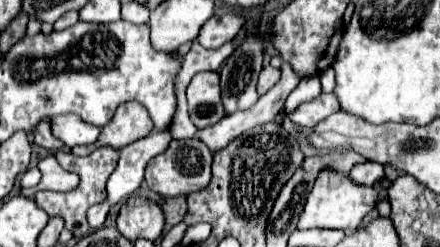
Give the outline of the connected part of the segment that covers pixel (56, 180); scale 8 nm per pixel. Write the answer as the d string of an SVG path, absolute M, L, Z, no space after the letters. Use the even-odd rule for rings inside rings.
M47 156L39 162L39 170L43 172L43 178L37 186L33 188L23 188L21 194L25 198L33 198L39 190L59 190L59 192L65 192L65 190L71 190L79 184L79 176L73 174L73 172L67 172L59 166L59 162L53 158L53 156Z

